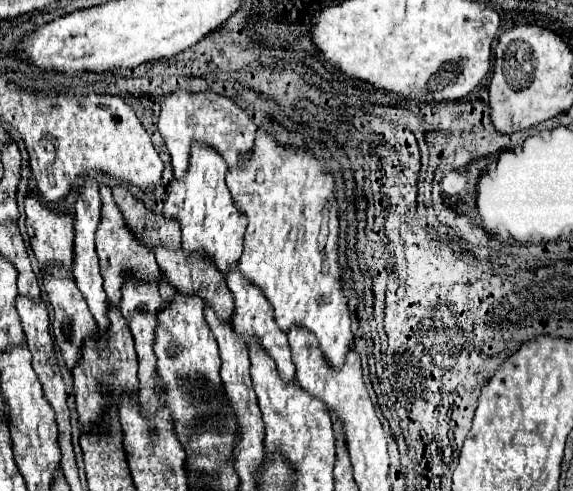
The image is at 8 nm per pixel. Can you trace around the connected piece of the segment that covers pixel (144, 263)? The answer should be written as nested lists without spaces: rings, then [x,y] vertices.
[[[101,182],[99,184],[99,194],[101,194],[101,202],[103,202],[103,210],[101,210],[101,222],[97,226],[97,234],[95,234],[95,246],[97,246],[97,256],[101,262],[101,274],[105,280],[105,292],[107,292],[107,302],[115,304],[121,298],[121,286],[125,282],[123,274],[131,274],[135,278],[149,278],[149,280],[157,280],[159,278],[159,266],[155,262],[155,254],[153,248],[145,246],[127,226],[127,222],[123,220],[121,210],[117,208],[113,196],[111,196],[111,188]]]

